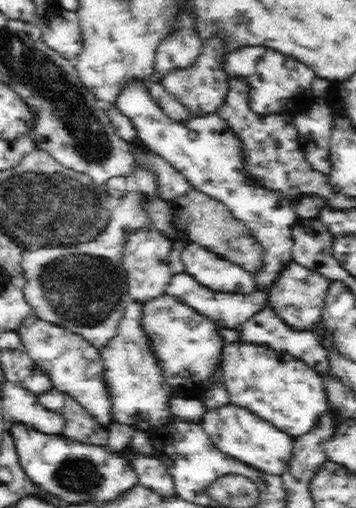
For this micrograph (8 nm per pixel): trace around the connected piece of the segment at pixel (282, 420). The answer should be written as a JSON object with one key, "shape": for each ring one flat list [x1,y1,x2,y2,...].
{"shape":[[244,339,229,343,224,352,221,376,229,404,272,422,292,436,308,432,322,411,328,409,327,392,317,370,282,349]]}

